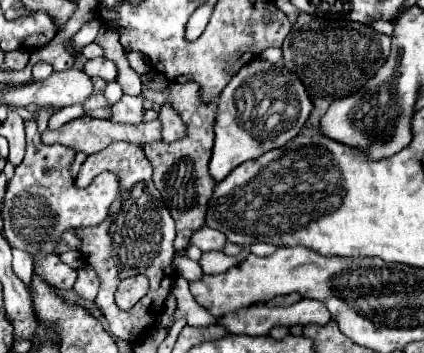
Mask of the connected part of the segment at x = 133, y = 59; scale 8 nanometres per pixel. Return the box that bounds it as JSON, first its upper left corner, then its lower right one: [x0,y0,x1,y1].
[124,48,151,75]

